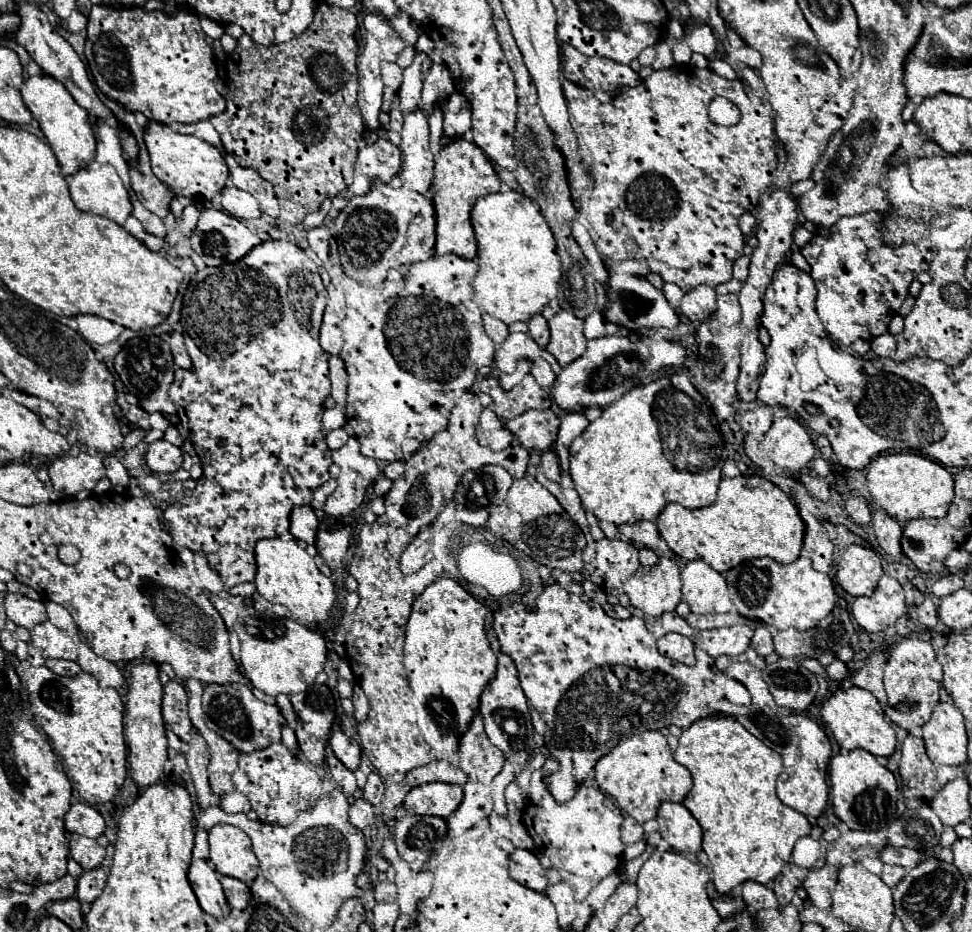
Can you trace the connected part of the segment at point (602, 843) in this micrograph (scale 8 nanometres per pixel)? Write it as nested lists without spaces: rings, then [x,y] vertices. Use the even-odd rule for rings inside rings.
[[[549,755],[543,769],[533,771],[531,803],[529,809],[525,809],[525,823],[533,839],[539,843],[541,851],[555,863],[555,867],[563,867],[575,875],[587,877],[597,883],[613,873],[625,849],[625,843],[621,839],[621,809],[607,793],[589,785],[577,785],[571,801],[561,805],[555,803],[549,791],[541,791],[541,775],[555,773],[557,769],[559,761]]]

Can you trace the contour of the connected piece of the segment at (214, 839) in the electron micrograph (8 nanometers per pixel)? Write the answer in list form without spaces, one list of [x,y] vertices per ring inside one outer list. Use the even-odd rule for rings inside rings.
[[[219,823],[209,831],[209,863],[215,867],[215,871],[235,877],[243,883],[249,883],[257,877],[257,865],[259,865],[255,853],[251,851],[251,841],[247,833],[239,827],[225,825],[225,823]]]

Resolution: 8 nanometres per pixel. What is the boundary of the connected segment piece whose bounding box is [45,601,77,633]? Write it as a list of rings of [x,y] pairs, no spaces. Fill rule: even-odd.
[[[47,603],[45,605],[45,611],[47,611],[47,619],[55,625],[55,627],[59,627],[59,629],[63,629],[63,631],[67,631],[67,633],[75,633],[77,631],[77,625],[75,625],[75,621],[71,619],[71,615],[69,615],[69,611],[63,607],[63,605],[57,605],[57,603]]]

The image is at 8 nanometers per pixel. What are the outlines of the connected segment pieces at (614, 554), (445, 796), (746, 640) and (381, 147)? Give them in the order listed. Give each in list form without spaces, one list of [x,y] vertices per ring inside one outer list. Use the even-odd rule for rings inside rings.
[[[603,537],[599,541],[589,541],[583,549],[583,575],[595,581],[601,587],[619,587],[623,585],[639,567],[639,549],[621,541],[619,537]]]
[[[421,783],[405,795],[405,809],[419,815],[447,819],[463,801],[463,787],[457,783]]]
[[[735,623],[721,629],[707,629],[701,631],[701,647],[711,655],[729,655],[739,657],[751,645],[753,629],[747,623]]]
[[[379,127],[377,137],[363,145],[363,149],[359,153],[359,161],[357,161],[357,171],[365,173],[367,177],[377,177],[381,181],[389,181],[393,175],[397,175],[401,171],[401,165],[403,165],[401,147],[387,141]]]

